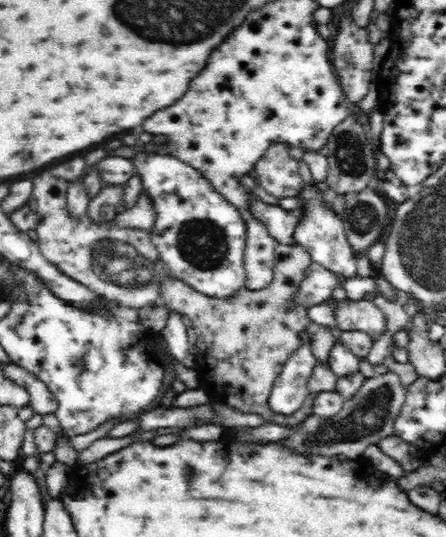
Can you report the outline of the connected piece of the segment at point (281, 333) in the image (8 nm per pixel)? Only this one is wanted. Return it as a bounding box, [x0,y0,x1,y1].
[160,243,337,426]

